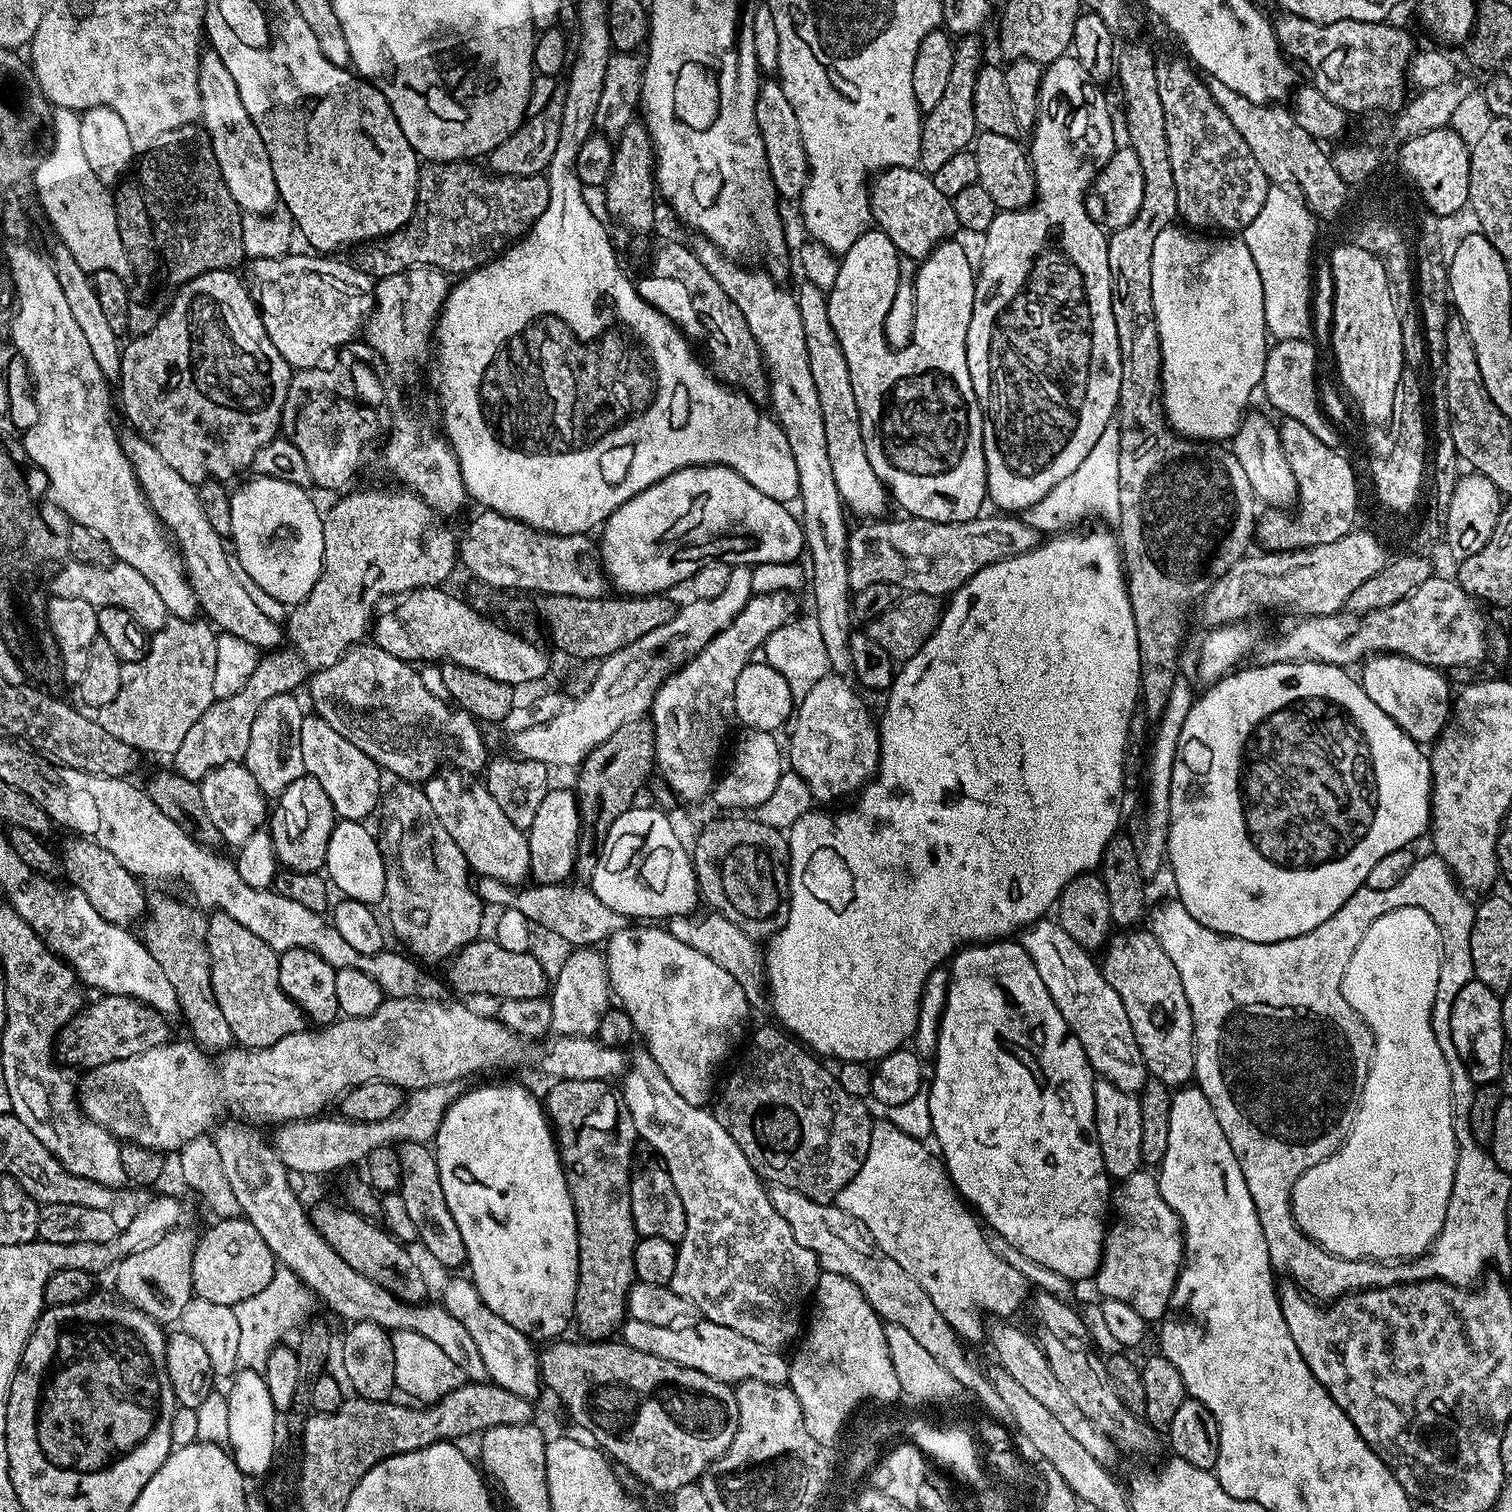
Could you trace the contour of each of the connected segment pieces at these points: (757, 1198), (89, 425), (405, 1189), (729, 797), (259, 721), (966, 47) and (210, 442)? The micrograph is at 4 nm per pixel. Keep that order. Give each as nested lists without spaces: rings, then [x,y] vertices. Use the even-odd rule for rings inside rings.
[[[639,1047],[631,1049],[632,1056],[630,1052],[630,1059],[626,1064],[627,1071],[622,1077],[622,1083],[624,1083],[622,1095],[630,1110],[630,1118],[634,1118],[637,1137],[643,1143],[645,1140],[661,1156],[657,1157],[667,1168],[670,1178],[674,1182],[674,1190],[678,1194],[678,1198],[682,1198],[682,1206],[686,1210],[686,1234],[680,1239],[676,1250],[678,1266],[674,1266],[674,1278],[670,1287],[674,1290],[674,1294],[678,1294],[678,1298],[690,1298],[690,1302],[694,1302],[694,1306],[698,1306],[703,1319],[718,1322],[718,1326],[730,1326],[730,1330],[738,1330],[738,1334],[750,1338],[753,1342],[758,1342],[758,1346],[784,1350],[788,1343],[791,1345],[801,1335],[802,1321],[806,1316],[804,1299],[807,1296],[809,1299],[815,1293],[816,1283],[822,1271],[818,1258],[810,1250],[806,1250],[806,1246],[798,1243],[798,1238],[794,1238],[794,1233],[790,1231],[790,1225],[786,1223],[786,1218],[782,1218],[782,1214],[778,1214],[778,1210],[774,1210],[772,1197],[765,1181],[760,1179],[760,1175],[750,1166],[750,1162],[746,1162],[746,1154],[742,1154],[742,1150],[738,1150],[738,1142],[734,1142],[734,1138],[730,1138],[730,1134],[722,1126],[722,1122],[716,1119],[707,1107],[686,1102],[686,1098],[682,1098],[682,1094],[678,1094],[678,1090],[674,1090],[674,1086],[670,1086],[666,1074],[662,1074],[662,1070],[658,1070],[658,1062],[654,1062],[647,1047]]]
[[[12,242],[7,246],[4,256],[8,259],[7,275],[12,278],[12,285],[16,291],[16,307],[12,314],[12,334],[10,343],[15,351],[28,364],[28,372],[31,376],[31,391],[34,393],[38,408],[38,422],[34,426],[30,426],[23,433],[24,452],[44,471],[44,476],[48,479],[48,492],[52,495],[52,500],[69,516],[69,521],[72,524],[81,524],[86,526],[86,530],[90,530],[94,534],[98,534],[110,546],[110,550],[114,550],[117,561],[126,566],[134,566],[134,570],[138,570],[138,574],[142,574],[142,578],[146,578],[146,582],[150,582],[150,586],[154,586],[154,590],[158,590],[158,595],[162,597],[162,602],[166,602],[168,607],[169,617],[179,620],[190,620],[197,615],[198,605],[194,590],[188,584],[188,574],[184,570],[184,559],[180,555],[175,543],[170,539],[169,533],[166,531],[160,519],[154,514],[154,510],[146,502],[144,492],[140,488],[138,478],[134,474],[134,470],[130,466],[130,462],[126,458],[126,454],[120,445],[120,437],[118,428],[112,425],[112,400],[114,404],[114,392],[110,389],[110,381],[102,374],[102,370],[98,368],[98,362],[94,362],[94,353],[91,352],[89,344],[86,343],[86,337],[83,336],[82,330],[78,327],[78,322],[74,319],[74,313],[70,311],[69,304],[66,303],[66,298],[62,294],[62,286],[58,283],[58,274],[54,274],[52,269],[52,261],[47,255],[39,256],[34,249],[31,248],[31,243],[28,242]]]
[[[406,1142],[396,1148],[398,1162],[402,1166],[402,1182],[399,1186],[400,1197],[410,1214],[410,1222],[414,1222],[414,1230],[419,1243],[424,1243],[424,1248],[444,1268],[456,1268],[467,1261],[466,1246],[462,1242],[462,1230],[458,1230],[458,1222],[454,1222],[454,1214],[450,1214],[450,1206],[446,1206],[446,1194],[442,1194],[442,1178],[438,1174],[438,1162],[435,1151],[428,1144]]]
[[[753,728],[741,733],[736,740],[736,749],[732,752],[732,761],[728,764],[728,773],[725,776],[723,773],[715,781],[710,796],[711,799],[716,799],[716,804],[720,808],[755,810],[762,802],[766,802],[766,798],[770,798],[770,794],[774,794],[774,786],[778,786],[780,773],[785,771],[786,760],[782,755],[781,741],[779,744],[773,733]]]
[[[293,693],[278,694],[258,710],[258,718],[254,718],[254,726],[250,729],[250,746],[242,761],[245,768],[254,774],[254,782],[258,782],[265,797],[278,798],[290,786],[290,782],[305,775],[302,762],[302,722],[305,709],[300,709],[297,697]]]
[[[979,35],[962,36],[955,41],[954,67],[950,69],[950,78],[946,82],[946,91],[942,102],[934,106],[923,117],[920,125],[920,159],[919,167],[931,174],[940,170],[944,163],[959,152],[965,151],[978,135],[974,118],[974,82],[985,63],[984,48],[980,45]]]
[[[214,270],[213,272],[204,272],[198,278],[188,280],[185,284],[179,285],[175,289],[176,297],[172,300],[172,305],[166,307],[160,313],[160,320],[144,336],[137,336],[129,339],[123,345],[120,354],[120,379],[118,381],[118,400],[124,403],[124,412],[128,415],[128,420],[133,429],[139,432],[140,436],[154,450],[158,450],[159,456],[173,469],[177,474],[182,474],[186,482],[199,485],[204,480],[219,480],[228,482],[231,476],[236,476],[239,472],[248,472],[254,462],[254,454],[266,446],[266,442],[277,439],[281,431],[281,420],[283,418],[283,408],[286,402],[288,387],[294,375],[294,369],[278,352],[276,346],[271,342],[271,336],[267,333],[266,326],[263,324],[261,310],[253,300],[245,281],[236,277],[237,273],[232,270]]]

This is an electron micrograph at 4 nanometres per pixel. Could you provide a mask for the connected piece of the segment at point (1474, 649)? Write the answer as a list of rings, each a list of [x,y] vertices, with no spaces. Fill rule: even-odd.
[[[1434,574],[1418,590],[1414,590],[1402,602],[1394,602],[1394,606],[1386,606],[1382,610],[1367,612],[1356,616],[1347,610],[1341,610],[1325,616],[1304,616],[1289,632],[1276,636],[1273,640],[1265,639],[1254,653],[1257,665],[1262,664],[1301,664],[1302,662],[1318,662],[1319,664],[1338,664],[1341,666],[1359,665],[1369,656],[1378,656],[1389,652],[1395,656],[1414,658],[1414,662],[1429,664],[1431,668],[1451,670],[1476,666],[1486,656],[1488,642],[1484,620],[1476,613],[1477,601],[1457,583],[1455,579]]]

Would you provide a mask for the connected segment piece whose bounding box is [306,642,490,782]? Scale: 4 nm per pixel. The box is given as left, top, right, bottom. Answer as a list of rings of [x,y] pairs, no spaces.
[[[361,642],[334,666],[315,669],[306,689],[316,707],[315,715],[401,781],[429,780],[445,766],[469,774],[483,773],[490,753],[476,717],[453,706],[443,695],[435,696],[412,668],[409,661],[394,658],[375,643]]]

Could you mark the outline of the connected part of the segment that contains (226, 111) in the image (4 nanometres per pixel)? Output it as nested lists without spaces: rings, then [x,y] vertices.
[[[208,50],[201,55],[198,88],[202,98],[202,127],[208,131],[214,158],[218,158],[218,170],[222,170],[222,178],[230,194],[234,194],[234,202],[238,202],[243,213],[272,212],[277,207],[278,197],[270,154],[266,154],[266,142],[262,142],[258,126],[250,122],[250,114],[246,114],[246,106],[242,106],[238,86],[234,86],[230,70],[226,70],[216,52]]]

